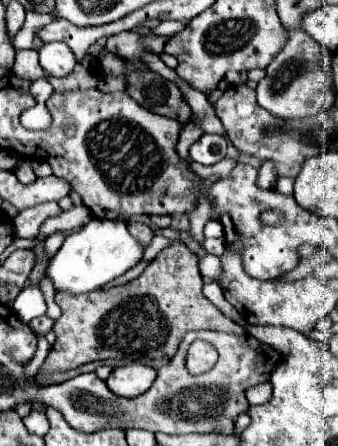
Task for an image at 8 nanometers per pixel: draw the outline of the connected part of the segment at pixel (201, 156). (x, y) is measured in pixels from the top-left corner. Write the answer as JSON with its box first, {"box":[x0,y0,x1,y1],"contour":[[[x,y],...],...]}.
{"box":[190,134,228,166],"contour":[[[204,134],[198,142],[190,146],[190,158],[198,164],[210,166],[220,162],[226,156],[226,148],[228,148],[228,142],[222,136]]]}

